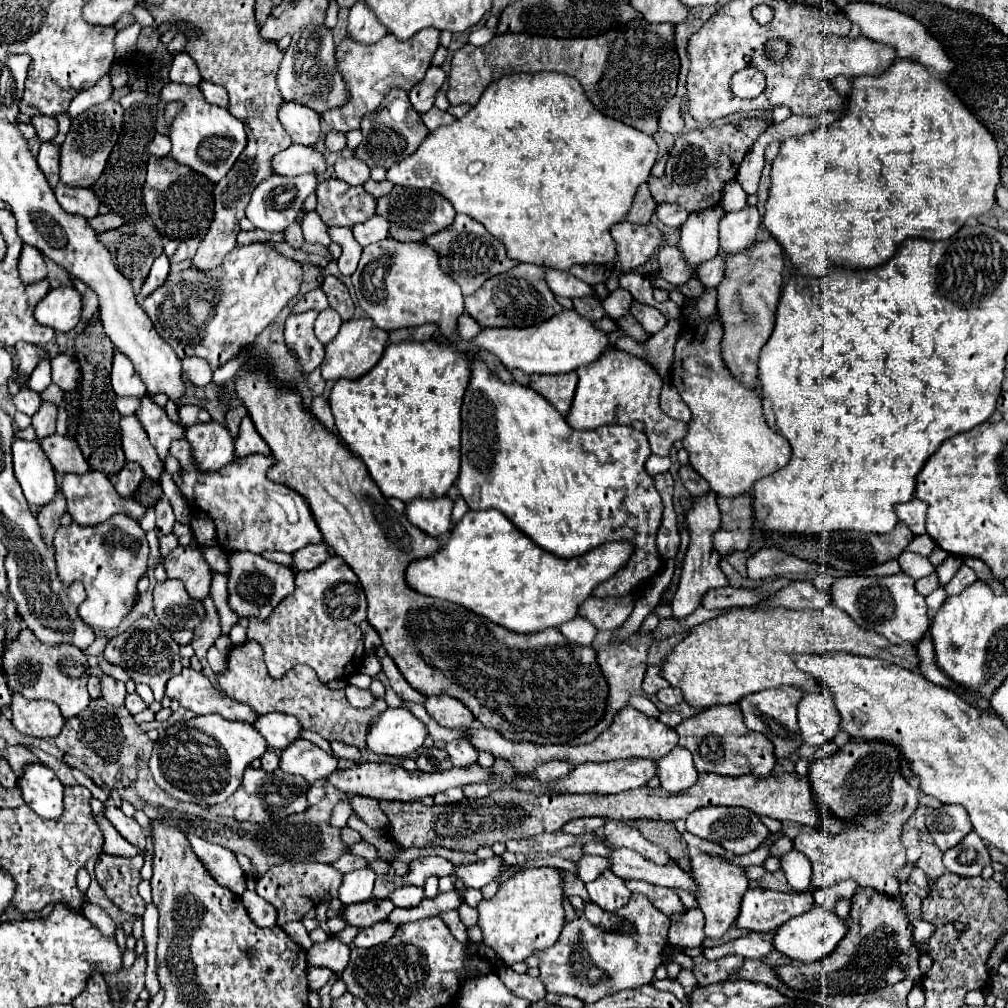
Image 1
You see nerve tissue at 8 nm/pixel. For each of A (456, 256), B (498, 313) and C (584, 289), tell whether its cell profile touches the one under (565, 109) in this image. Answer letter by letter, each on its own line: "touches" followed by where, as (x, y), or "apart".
A: touches (490, 233)
B: touches (533, 263)
C: touches (557, 269)

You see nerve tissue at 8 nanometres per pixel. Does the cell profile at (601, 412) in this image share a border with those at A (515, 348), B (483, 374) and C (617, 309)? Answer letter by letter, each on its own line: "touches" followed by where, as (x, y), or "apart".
A: touches (594, 360)
B: touches (598, 426)
C: apart

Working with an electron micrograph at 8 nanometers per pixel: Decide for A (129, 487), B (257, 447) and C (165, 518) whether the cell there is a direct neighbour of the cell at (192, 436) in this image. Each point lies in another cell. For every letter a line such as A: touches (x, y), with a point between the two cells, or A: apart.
A: apart
B: touches (233, 448)
C: apart

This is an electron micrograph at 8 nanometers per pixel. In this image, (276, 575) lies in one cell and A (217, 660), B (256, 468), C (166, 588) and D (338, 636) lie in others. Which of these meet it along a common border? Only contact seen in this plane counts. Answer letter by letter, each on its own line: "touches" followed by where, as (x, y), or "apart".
A: apart
B: touches (245, 550)
C: apart
D: touches (278, 603)

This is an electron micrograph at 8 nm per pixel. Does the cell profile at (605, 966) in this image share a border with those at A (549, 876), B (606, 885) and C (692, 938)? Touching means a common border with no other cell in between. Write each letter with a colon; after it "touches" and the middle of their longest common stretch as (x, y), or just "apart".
A: touches (553, 943)
B: touches (624, 905)
C: touches (668, 931)

